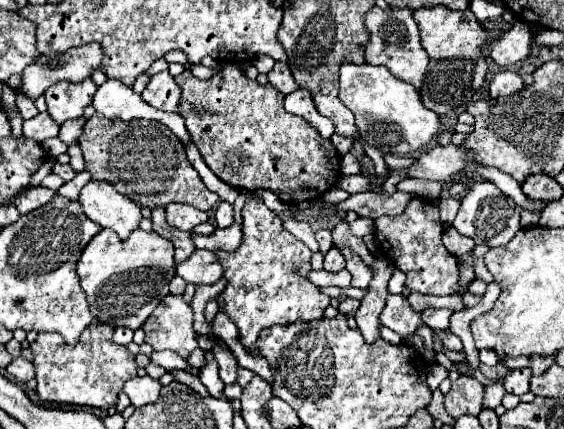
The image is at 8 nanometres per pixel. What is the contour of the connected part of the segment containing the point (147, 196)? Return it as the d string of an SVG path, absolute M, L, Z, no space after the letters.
M94 113L84 125L78 145L84 153L86 171L92 175L92 181L108 181L116 191L140 207L156 209L166 207L168 203L186 203L200 211L210 211L220 201L216 193L206 189L198 171L188 163L184 145L178 137L155 120L114 123L104 115Z

